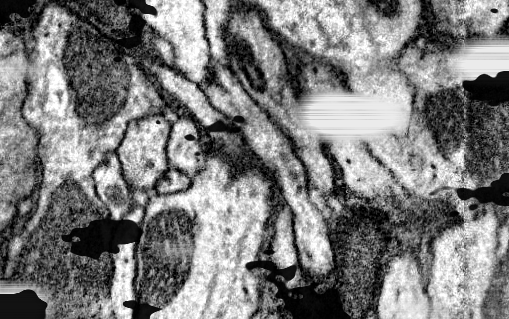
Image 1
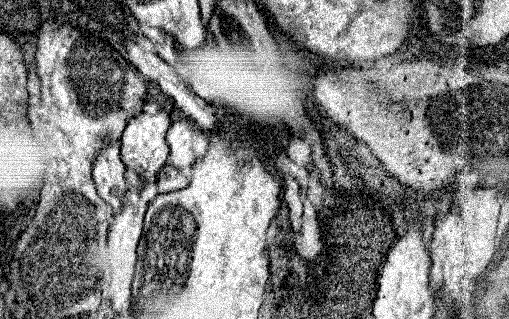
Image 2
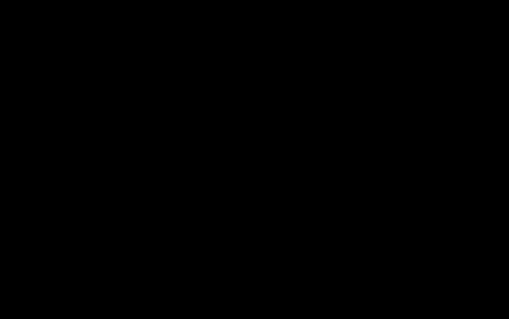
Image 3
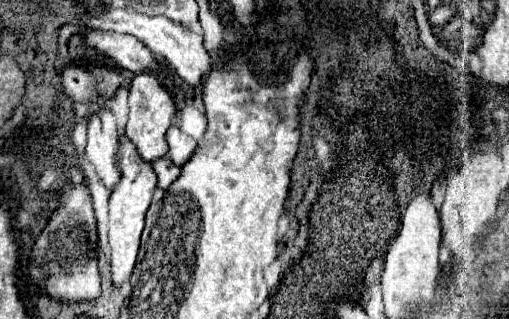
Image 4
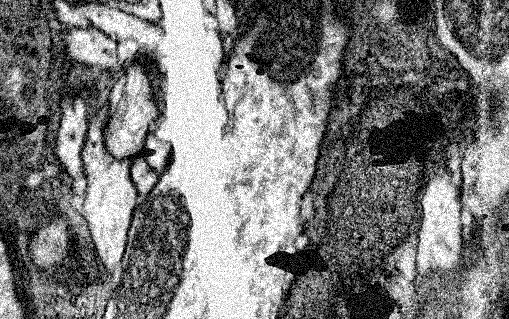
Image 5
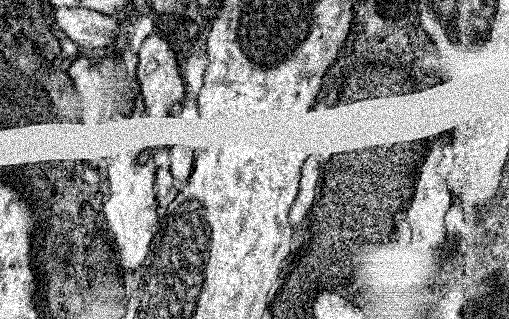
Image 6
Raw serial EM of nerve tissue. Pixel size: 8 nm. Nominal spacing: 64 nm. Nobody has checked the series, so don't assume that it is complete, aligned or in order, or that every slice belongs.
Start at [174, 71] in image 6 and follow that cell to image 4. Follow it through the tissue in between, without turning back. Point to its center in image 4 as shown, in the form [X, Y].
[151, 109]

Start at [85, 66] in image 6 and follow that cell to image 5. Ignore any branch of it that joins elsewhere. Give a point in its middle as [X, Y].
[74, 125]

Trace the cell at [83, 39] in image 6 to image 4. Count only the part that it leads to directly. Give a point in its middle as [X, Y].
[126, 51]

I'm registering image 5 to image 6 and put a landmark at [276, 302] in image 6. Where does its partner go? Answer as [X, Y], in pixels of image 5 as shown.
[293, 283]

